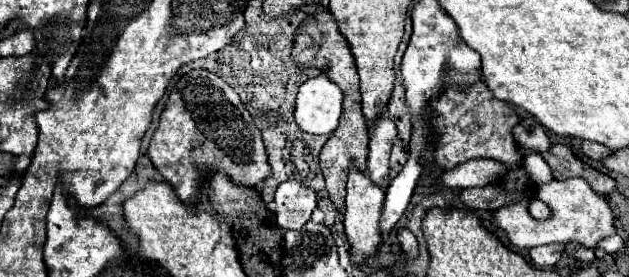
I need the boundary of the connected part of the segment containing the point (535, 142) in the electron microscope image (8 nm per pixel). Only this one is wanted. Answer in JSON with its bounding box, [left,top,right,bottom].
[514,117,550,153]

